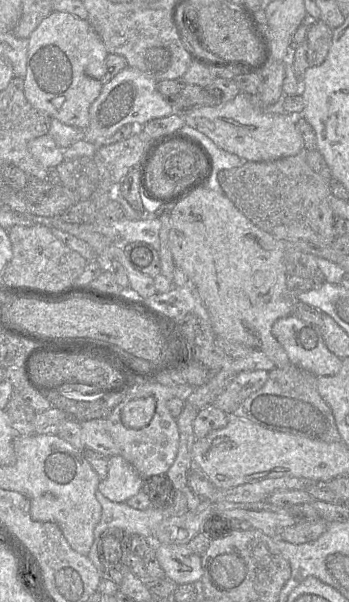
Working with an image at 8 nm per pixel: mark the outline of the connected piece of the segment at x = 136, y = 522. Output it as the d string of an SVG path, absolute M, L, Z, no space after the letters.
M98 490L95 497L101 505L102 513L99 523L94 529L94 541L88 553L88 558L97 558L97 546L101 534L108 528L119 528L128 534L141 535L151 540L151 534L159 523L165 519L163 508L151 506L145 510L130 507L126 502L113 502Z

